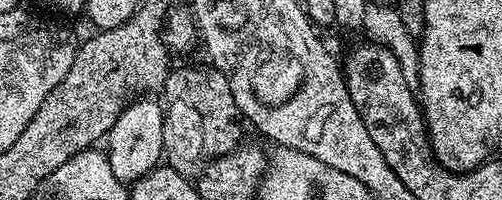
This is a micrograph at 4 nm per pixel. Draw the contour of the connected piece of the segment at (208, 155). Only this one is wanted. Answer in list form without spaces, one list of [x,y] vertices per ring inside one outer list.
[[[213,66],[180,68],[167,73],[162,89],[166,96],[164,140],[167,165],[191,180],[202,174],[204,166],[220,155],[230,154],[241,143],[242,117],[232,95],[229,75]]]

